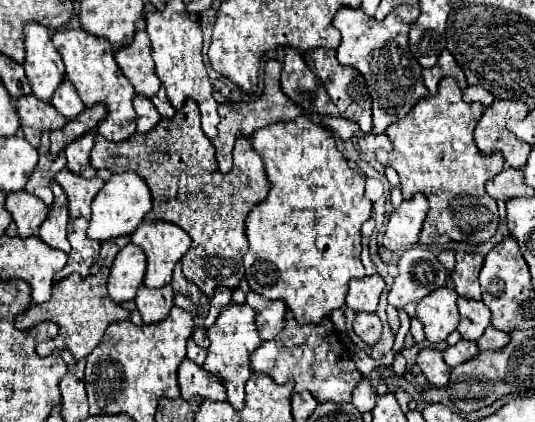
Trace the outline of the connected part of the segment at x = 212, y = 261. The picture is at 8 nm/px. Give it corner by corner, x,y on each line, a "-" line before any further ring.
187,99
171,119
161,119
149,133
135,133
121,143
97,135
91,151
91,165
95,169
109,169
111,173
137,171
145,179
153,195
153,209
145,219
171,221
189,233
193,243
185,253
183,275
207,297
211,297
219,285
229,289
239,285
245,273
241,259
249,249
245,219
269,191
263,161
253,151
249,139
243,139
241,135
237,137
233,147
233,167
229,173
222,174
211,141
201,131
199,107
193,99

